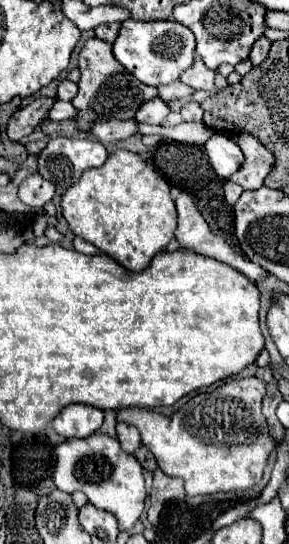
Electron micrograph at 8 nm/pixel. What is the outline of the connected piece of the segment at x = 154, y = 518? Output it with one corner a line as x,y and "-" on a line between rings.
156,468
150,498
152,498
152,506
148,510
148,522
152,526
158,526
158,516
162,512
164,504
170,500
184,500
184,482
180,478
164,476
164,472
160,472

